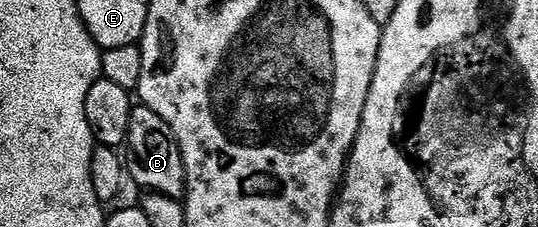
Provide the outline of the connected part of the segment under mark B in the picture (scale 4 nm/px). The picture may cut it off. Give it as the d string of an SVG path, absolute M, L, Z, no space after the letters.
M142 105L136 106L131 114L125 142L125 167L129 176L144 192L164 195L169 199L182 200L187 194L187 174L185 161L181 157L181 149L177 145L175 135L157 113L153 113Z

